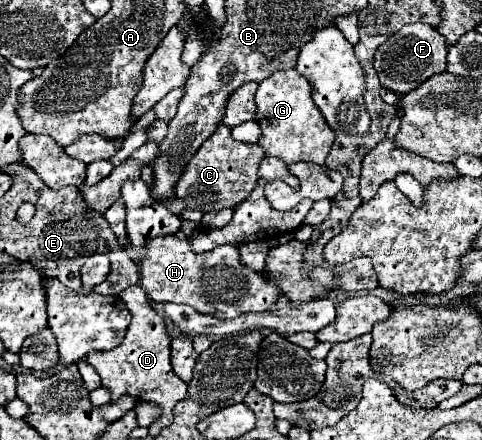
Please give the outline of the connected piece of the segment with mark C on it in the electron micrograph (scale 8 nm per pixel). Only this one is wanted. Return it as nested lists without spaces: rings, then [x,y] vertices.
[[[223,124],[217,126],[211,138],[207,138],[197,154],[191,158],[185,174],[177,182],[177,198],[185,202],[191,210],[201,212],[219,212],[225,208],[237,208],[257,186],[259,180],[259,164],[263,160],[263,152],[257,144],[237,142],[231,138],[229,128]]]

